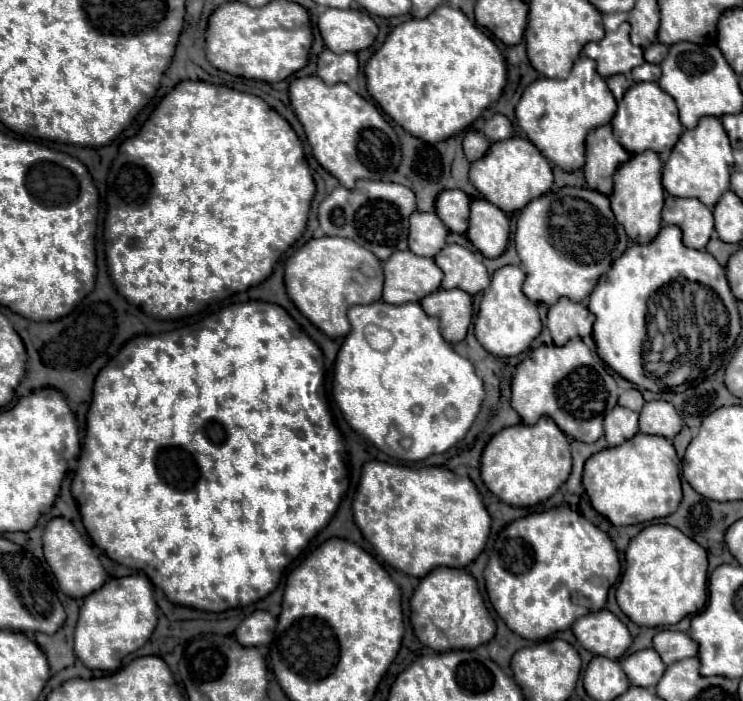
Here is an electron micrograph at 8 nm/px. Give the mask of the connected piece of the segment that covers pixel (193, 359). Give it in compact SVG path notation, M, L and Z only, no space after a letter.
M254 300L232 304L198 323L158 336L132 338L96 376L92 404L86 414L84 448L72 480L72 496L78 502L84 528L92 542L102 548L110 560L134 570L144 570L154 586L160 588L170 602L180 606L224 612L266 598L278 586L289 558L296 558L330 522L349 486L349 457L326 404L322 374L320 348L296 326L282 306L270 302Z

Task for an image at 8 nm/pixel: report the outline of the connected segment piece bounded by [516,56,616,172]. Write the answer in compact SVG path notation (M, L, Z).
M580 56L566 80L538 78L524 90L516 106L516 122L548 162L564 172L578 172L584 168L584 144L588 132L610 124L614 112L616 100L608 90L606 80L598 76L594 60Z

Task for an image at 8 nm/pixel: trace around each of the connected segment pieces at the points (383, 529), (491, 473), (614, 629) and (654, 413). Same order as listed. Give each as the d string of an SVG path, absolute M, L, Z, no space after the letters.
M378 460L366 462L352 510L374 552L414 578L424 578L438 566L468 566L484 550L492 524L474 482L440 466L416 470Z
M542 416L534 426L516 424L500 430L486 444L480 462L480 474L486 488L498 500L518 508L536 506L548 500L568 480L570 468L570 442L548 416Z
M600 610L578 618L572 632L582 648L610 660L622 658L632 642L628 628L610 610Z
M664 400L646 402L640 412L640 432L658 434L672 440L682 428L682 418L676 408Z

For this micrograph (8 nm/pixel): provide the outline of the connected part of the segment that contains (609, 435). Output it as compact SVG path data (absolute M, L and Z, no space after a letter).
M616 406L612 412L604 416L604 436L610 446L618 446L636 434L638 434L638 414L636 412Z

